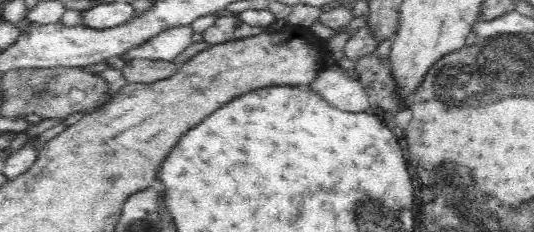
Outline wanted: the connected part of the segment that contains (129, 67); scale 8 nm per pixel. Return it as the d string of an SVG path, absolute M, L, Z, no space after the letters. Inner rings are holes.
M130 60L122 69L127 83L153 83L162 79L171 78L181 65L172 61L161 60Z

